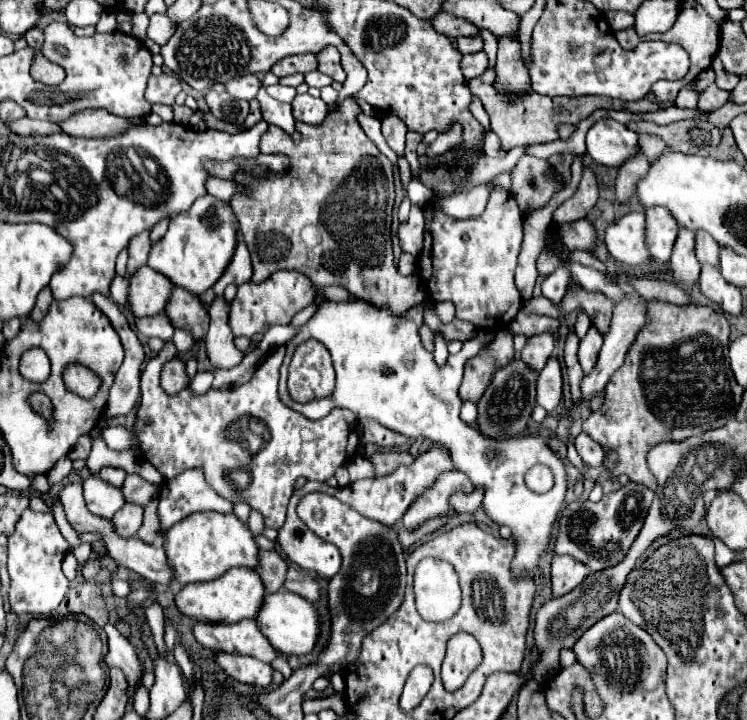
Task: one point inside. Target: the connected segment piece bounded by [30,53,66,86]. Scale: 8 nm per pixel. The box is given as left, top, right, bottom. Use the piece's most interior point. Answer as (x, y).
(42, 69)

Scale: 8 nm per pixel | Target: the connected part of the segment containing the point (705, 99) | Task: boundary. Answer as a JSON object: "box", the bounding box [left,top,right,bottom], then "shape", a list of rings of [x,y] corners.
{"box":[698,84,730,110],"shape":[[[710,84],[698,100],[698,108],[700,110],[718,110],[722,108],[726,102],[730,102],[730,92],[720,90],[716,84]]]}

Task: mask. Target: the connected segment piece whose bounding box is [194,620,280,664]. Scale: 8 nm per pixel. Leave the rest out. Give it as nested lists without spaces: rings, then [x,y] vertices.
[[[240,620],[236,624],[202,624],[194,626],[194,636],[204,648],[254,656],[262,662],[272,662],[280,652],[260,632],[256,620]]]

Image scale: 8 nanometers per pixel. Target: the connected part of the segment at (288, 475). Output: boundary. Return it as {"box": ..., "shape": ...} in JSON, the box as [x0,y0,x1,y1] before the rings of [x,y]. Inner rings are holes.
{"box":[136,342,356,530],"shape":[[[166,342],[162,352],[158,352],[146,364],[142,372],[142,402],[138,408],[136,424],[140,430],[140,454],[156,468],[160,474],[170,480],[176,474],[202,468],[206,472],[208,484],[230,502],[248,502],[250,508],[260,510],[268,528],[280,530],[286,520],[286,506],[294,492],[298,478],[324,482],[334,476],[336,468],[348,460],[348,442],[356,432],[356,416],[346,410],[332,410],[322,420],[308,420],[300,412],[288,408],[278,398],[278,370],[284,360],[284,346],[270,352],[262,364],[256,368],[250,382],[236,388],[210,388],[206,394],[196,396],[190,388],[180,390],[180,394],[166,394],[160,386],[160,372],[163,364],[178,354],[172,342]],[[142,420],[150,420],[150,426],[144,426]]]}

